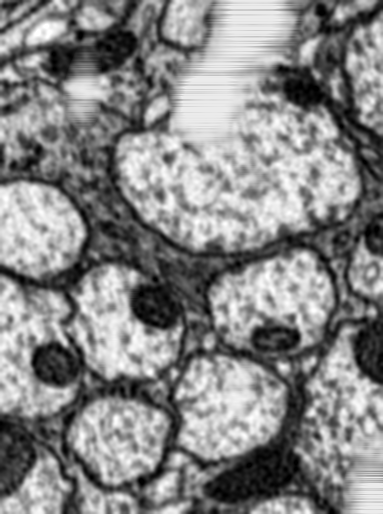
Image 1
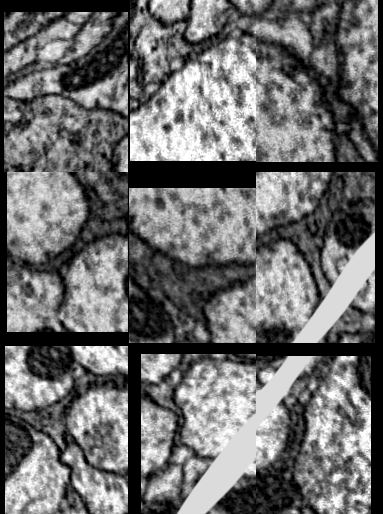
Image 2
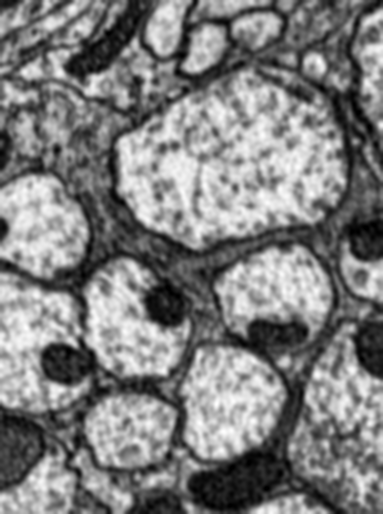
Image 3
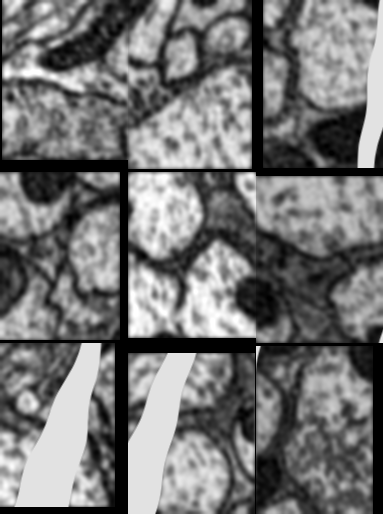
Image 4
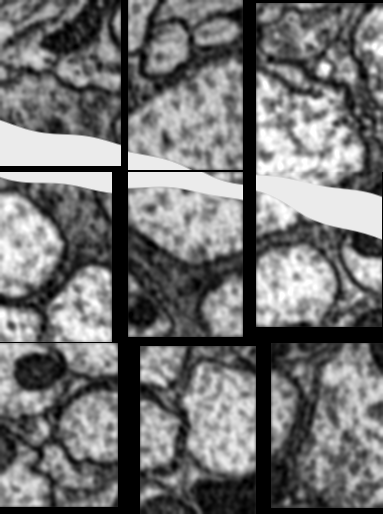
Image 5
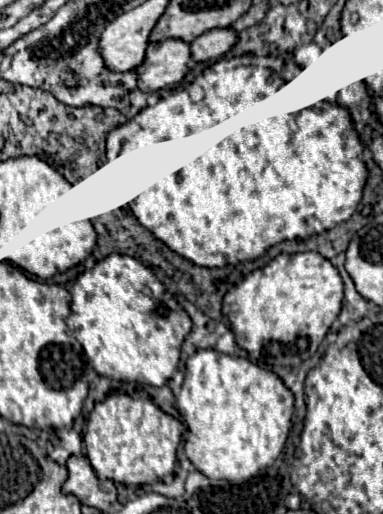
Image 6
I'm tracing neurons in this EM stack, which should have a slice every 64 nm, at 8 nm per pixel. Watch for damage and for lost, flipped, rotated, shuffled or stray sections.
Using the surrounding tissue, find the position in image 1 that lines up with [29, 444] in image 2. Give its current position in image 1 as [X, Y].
[29, 457]

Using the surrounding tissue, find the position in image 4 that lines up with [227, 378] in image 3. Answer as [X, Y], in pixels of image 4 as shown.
[343, 31]

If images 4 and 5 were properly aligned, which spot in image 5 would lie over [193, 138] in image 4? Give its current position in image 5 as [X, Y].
[191, 135]

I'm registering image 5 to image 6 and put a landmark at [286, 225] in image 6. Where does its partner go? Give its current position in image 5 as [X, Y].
[279, 216]

